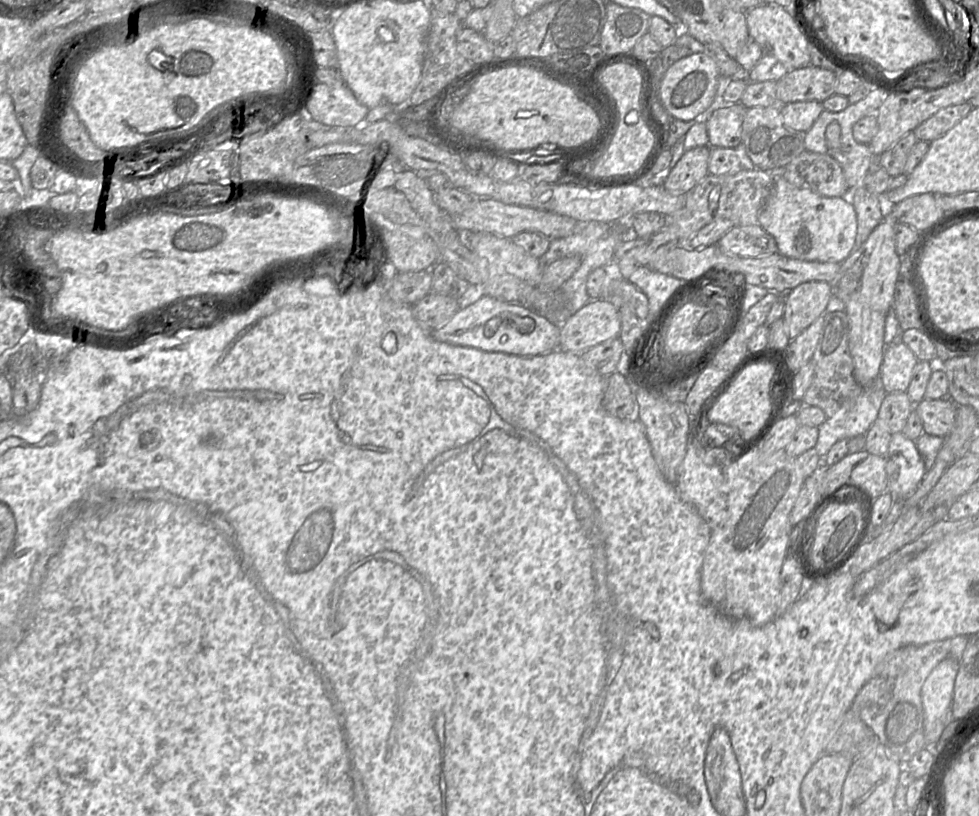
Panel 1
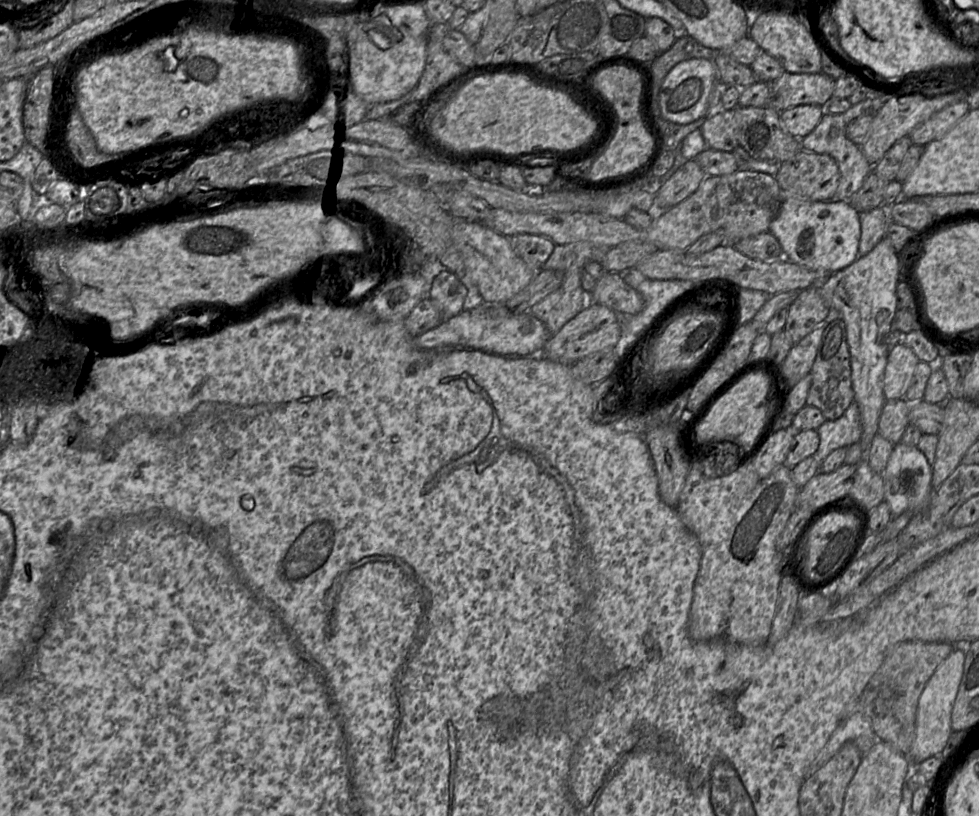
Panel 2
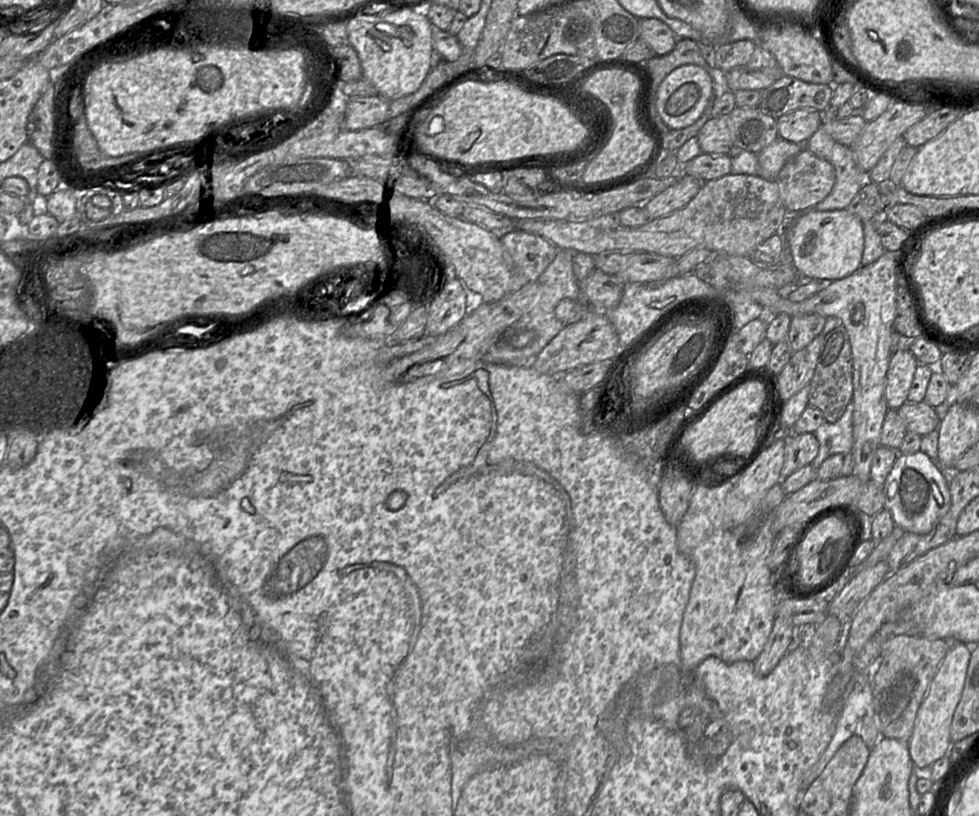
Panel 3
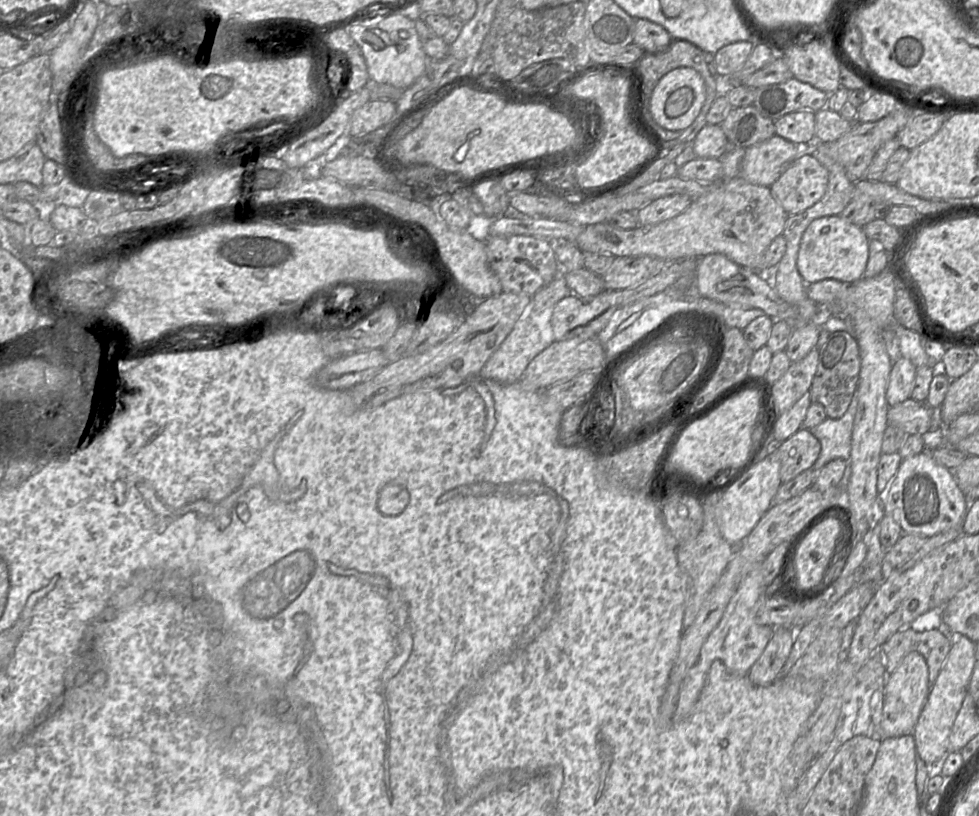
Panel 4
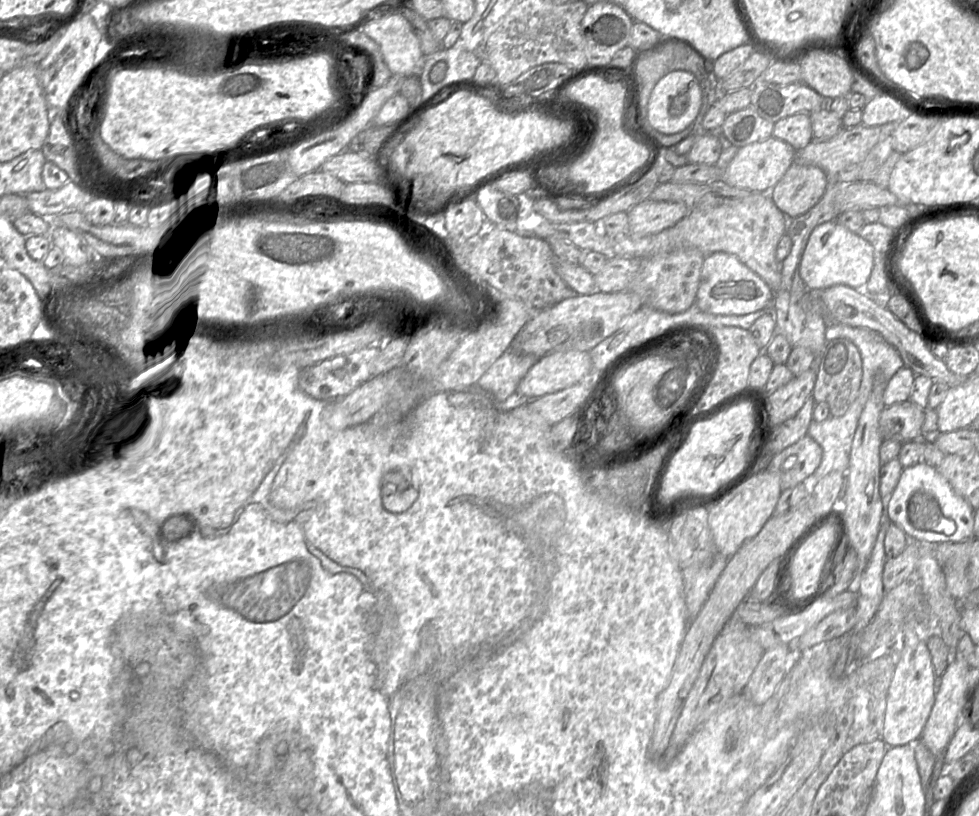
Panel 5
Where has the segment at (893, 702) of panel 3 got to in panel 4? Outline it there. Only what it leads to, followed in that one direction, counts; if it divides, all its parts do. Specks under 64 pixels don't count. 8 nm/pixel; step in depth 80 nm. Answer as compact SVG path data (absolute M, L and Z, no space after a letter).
M907 627L893 634L880 649L881 653L884 653L887 677L894 672L907 654L913 651L921 654L927 663L931 689L950 647L950 640L938 629L917 632Z

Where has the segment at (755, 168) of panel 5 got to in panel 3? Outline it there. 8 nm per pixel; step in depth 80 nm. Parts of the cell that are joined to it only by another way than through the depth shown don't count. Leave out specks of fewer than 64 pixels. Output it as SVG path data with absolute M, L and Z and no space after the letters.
M777 137L757 153L759 176L767 180L774 180L783 166L803 148L805 144L796 144Z

